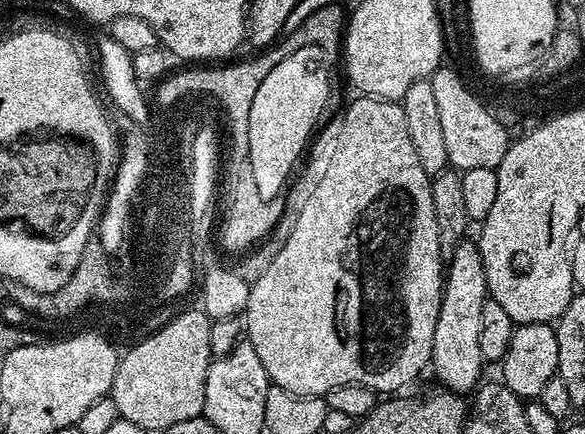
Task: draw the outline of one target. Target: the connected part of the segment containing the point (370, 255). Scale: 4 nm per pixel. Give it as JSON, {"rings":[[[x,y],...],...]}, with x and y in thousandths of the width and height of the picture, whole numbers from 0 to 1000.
{"rings":[[[615,219],[614,230],[607,230],[593,249],[593,260],[586,267],[586,279],[579,286],[579,306],[573,313],[573,343],[566,350],[566,362],[559,369],[559,380],[552,387],[552,399],[545,406],[538,433],[530,435],[532,454],[528,465],[521,465],[521,477],[515,482],[515,495],[508,502],[508,521],[501,521],[501,539],[494,539],[494,551],[487,555],[487,567],[480,567],[480,578],[474,583],[474,594],[462,608],[460,622],[439,641],[439,650],[429,657],[429,675],[422,689],[422,756],[419,747],[419,774],[439,806],[439,825],[446,825],[446,843],[453,843],[456,866],[465,887],[472,894],[494,899],[503,912],[549,912],[557,915],[569,889],[597,889],[598,885],[615,885],[626,894],[638,896],[643,908],[675,908],[680,894],[689,894],[694,885],[703,885],[723,855],[732,855],[737,836],[737,809],[740,806],[740,760],[747,760],[747,724],[754,714],[754,687],[757,684],[757,647],[761,643],[761,594],[750,574],[750,551],[747,548],[747,500],[740,493],[740,447],[737,445],[738,408],[730,403],[726,392],[720,392],[720,373],[713,373],[713,346],[706,346],[706,325],[699,318],[699,297],[692,293],[692,253],[687,237],[672,230],[644,230],[638,221]]]}

